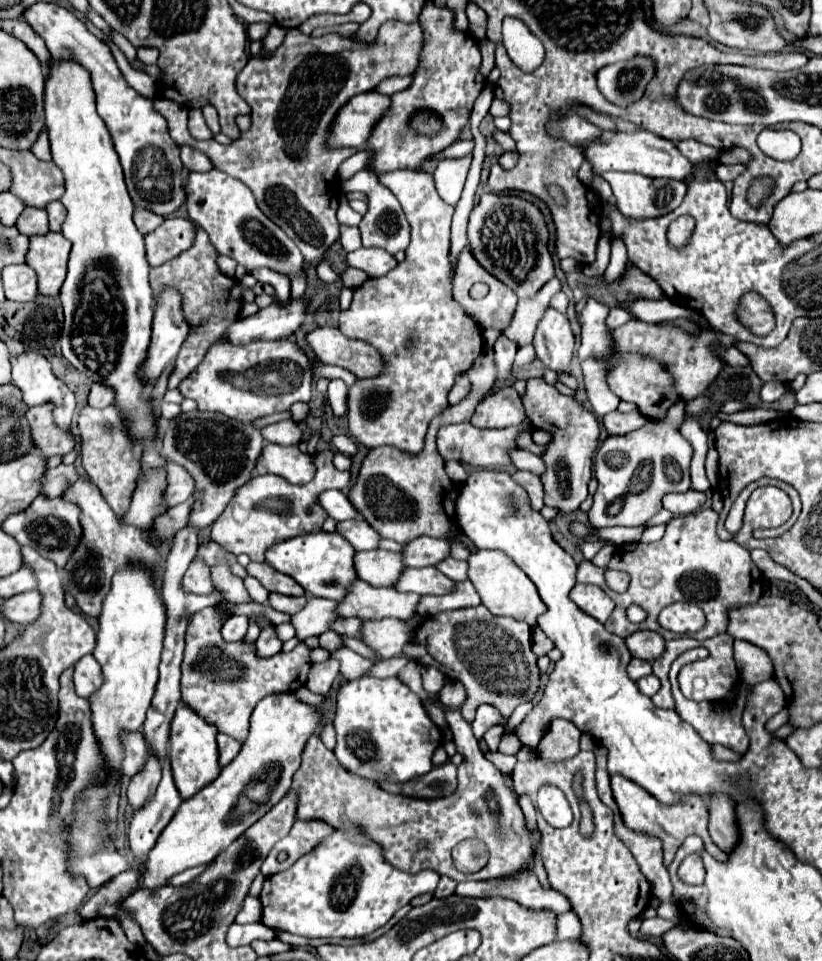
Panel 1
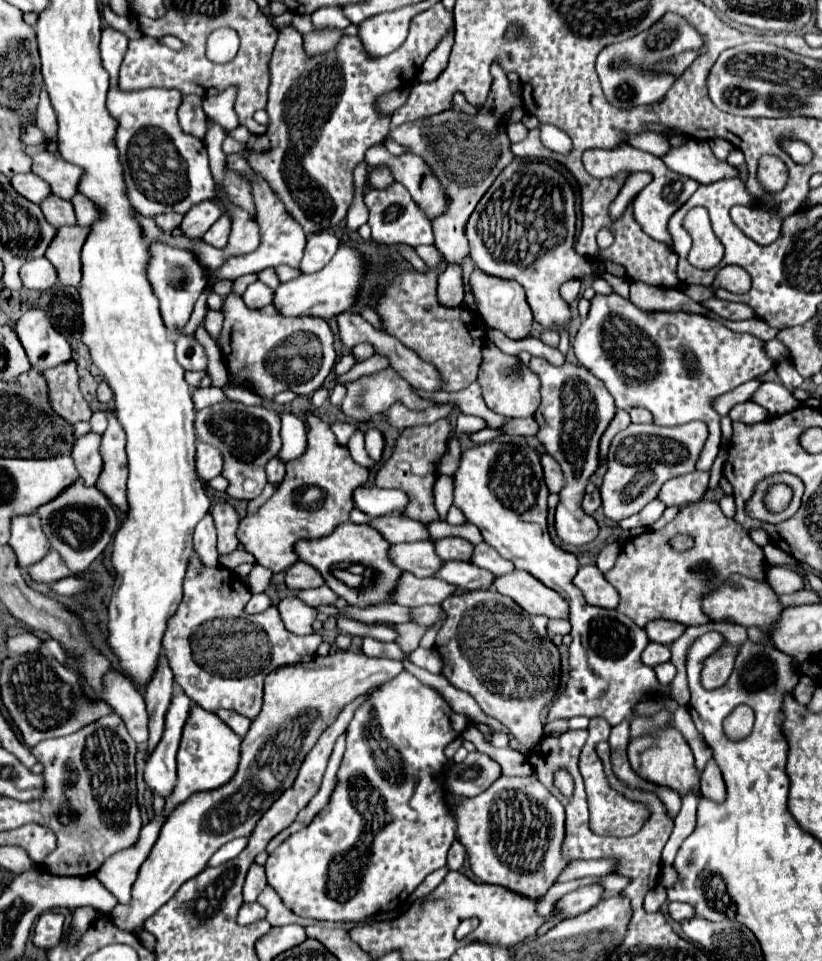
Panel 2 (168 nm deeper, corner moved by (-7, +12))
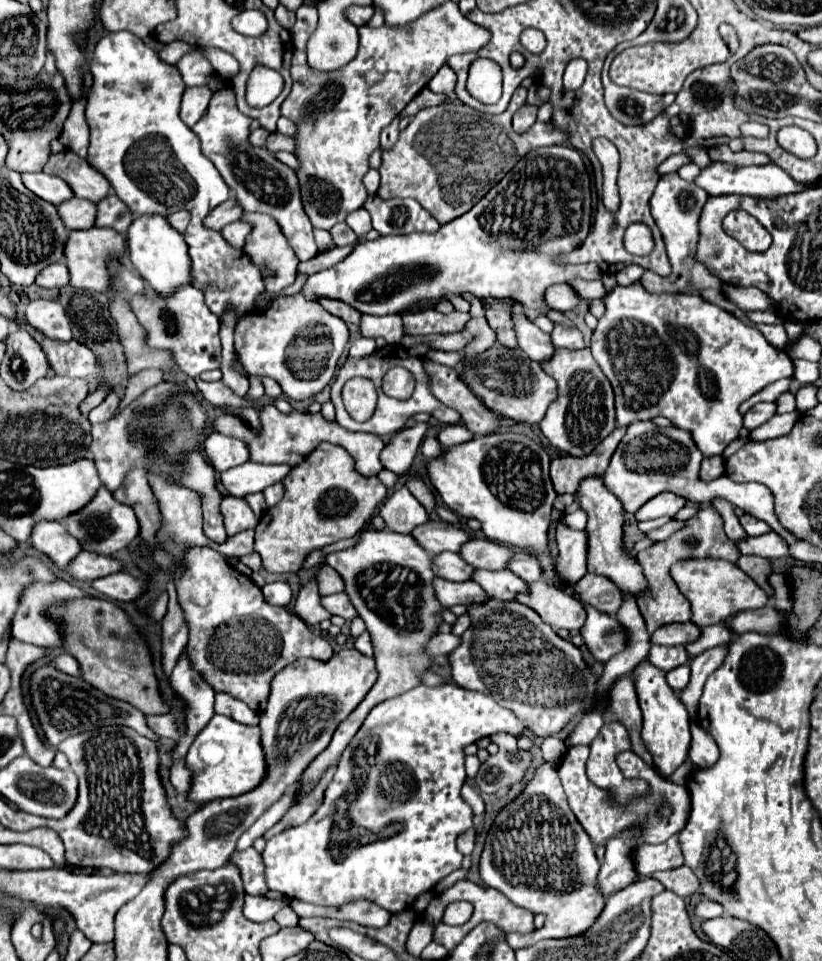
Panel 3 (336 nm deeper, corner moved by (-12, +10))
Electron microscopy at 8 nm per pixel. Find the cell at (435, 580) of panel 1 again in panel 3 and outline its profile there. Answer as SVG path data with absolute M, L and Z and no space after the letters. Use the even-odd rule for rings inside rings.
M476 569L476 575L472 575L472 581L476 581L488 597L500 599L500 601L510 601L514 599L516 593L526 591L526 583L514 575L512 571L480 571Z

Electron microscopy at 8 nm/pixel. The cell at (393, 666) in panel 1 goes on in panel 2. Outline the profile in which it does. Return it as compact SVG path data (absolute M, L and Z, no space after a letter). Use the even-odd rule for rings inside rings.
M335 651L325 657L317 655L309 663L271 671L265 677L265 701L261 713L253 719L251 729L241 743L237 775L215 791L193 793L167 817L157 843L139 869L131 901L127 905L117 903L109 913L115 927L139 937L147 917L165 905L187 879L199 875L219 847L235 837L249 835L255 829L263 813L293 785L305 755L313 749L321 733L337 719L341 709L367 689L391 681L401 671L405 671L401 661L373 659L355 651Z

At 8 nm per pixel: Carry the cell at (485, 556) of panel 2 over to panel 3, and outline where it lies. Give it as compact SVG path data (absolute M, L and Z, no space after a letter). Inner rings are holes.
M516 551L516 555L512 555L512 563L508 563L506 569L516 573L526 583L532 583L532 581L540 579L540 565L538 565L538 561L532 555L524 553L524 551Z

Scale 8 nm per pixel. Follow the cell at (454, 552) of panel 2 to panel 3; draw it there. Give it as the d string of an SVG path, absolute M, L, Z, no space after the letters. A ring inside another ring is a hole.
M470 539L460 553L458 553L468 565L476 569L504 569L506 563L512 557L512 549L500 543L494 543L490 539Z

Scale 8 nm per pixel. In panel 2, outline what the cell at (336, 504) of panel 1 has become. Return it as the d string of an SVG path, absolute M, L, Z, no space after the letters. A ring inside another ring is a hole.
M379 487L355 489L355 507L359 507L369 517L401 515L407 503L409 497L397 489L379 489Z

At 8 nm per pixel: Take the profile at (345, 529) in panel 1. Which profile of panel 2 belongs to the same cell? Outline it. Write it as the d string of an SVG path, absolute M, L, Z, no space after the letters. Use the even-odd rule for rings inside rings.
M405 515L403 517L377 517L377 519L371 519L369 525L379 529L379 533L383 533L383 537L387 537L391 543L431 541L427 523L413 521Z

